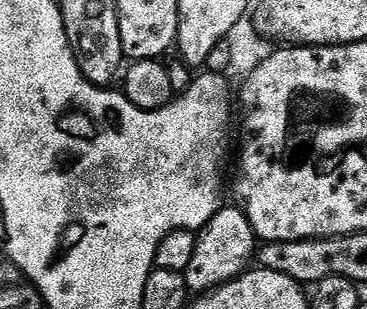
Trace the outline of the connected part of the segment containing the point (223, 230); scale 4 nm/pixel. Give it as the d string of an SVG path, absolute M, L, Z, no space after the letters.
M225 205L221 208L197 237L194 260L190 260L186 271L189 287L193 291L211 292L231 282L244 274L257 257L258 239L254 228L243 209L233 206Z

